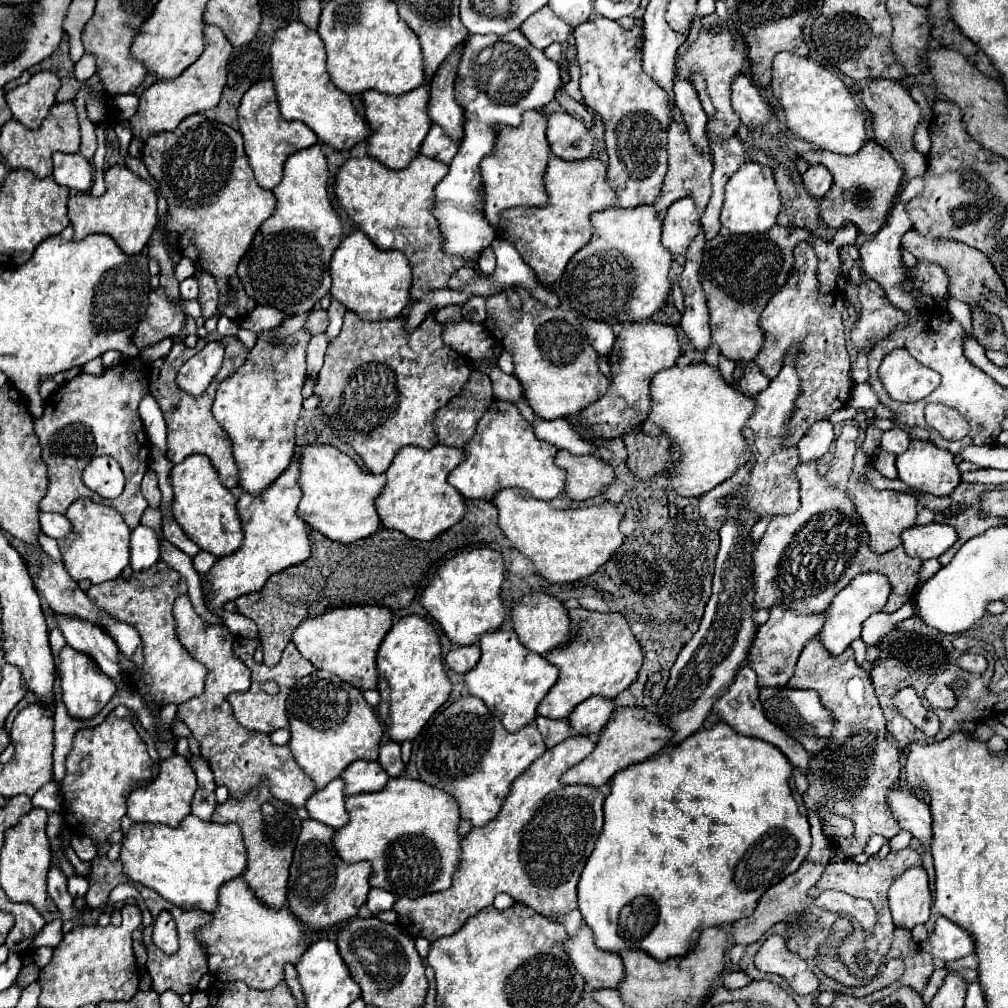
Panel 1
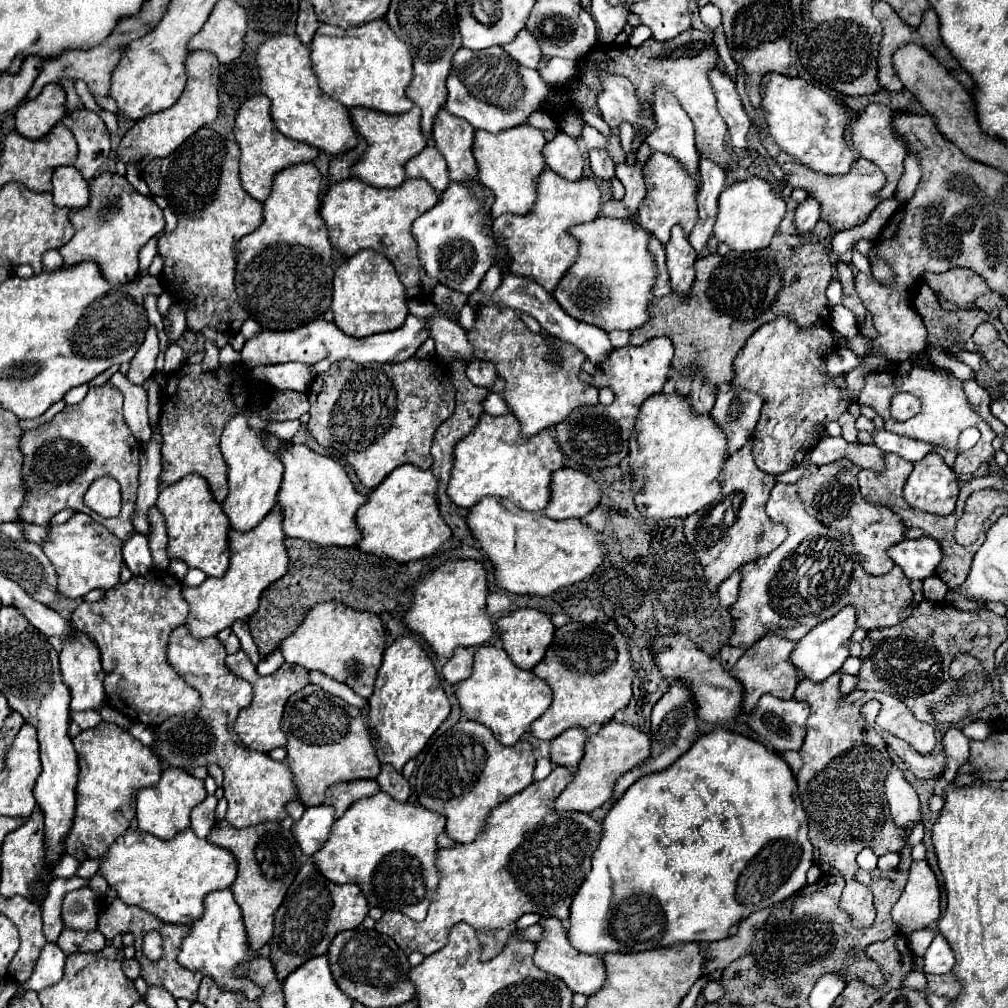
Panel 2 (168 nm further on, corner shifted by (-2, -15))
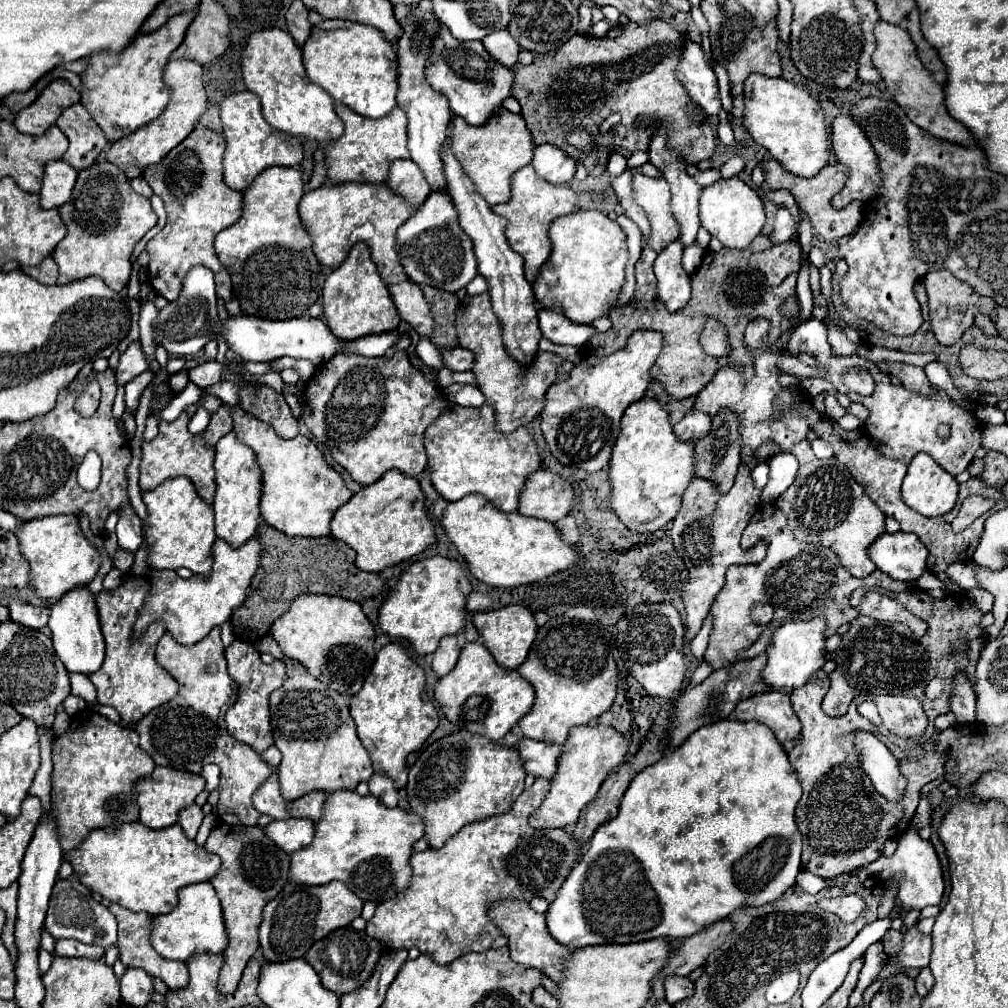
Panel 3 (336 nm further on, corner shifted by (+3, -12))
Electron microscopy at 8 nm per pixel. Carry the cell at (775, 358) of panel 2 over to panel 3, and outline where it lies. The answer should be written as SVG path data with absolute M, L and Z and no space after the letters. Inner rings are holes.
M755 319L755 321L751 321L747 325L743 343L745 343L745 349L751 351L753 371L755 371L749 381L745 379L741 367L723 367L709 381L709 385L701 393L697 393L697 397L695 397L695 409L699 409L699 411L707 411L709 415L715 415L721 409L731 409L731 411L735 411L741 417L741 447L743 447L741 449L741 461L747 463L749 467L755 467L759 463L759 459L755 457L755 449L759 449L759 445L763 445L767 441L773 441L775 445L781 447L781 451L791 451L799 441L803 441L807 437L807 431L809 431L809 423L797 411L797 407L785 411L781 417L775 417L773 401L775 401L777 393L787 389L793 395L801 395L803 393L803 387L801 387L803 377L793 375L797 383L789 385L789 387L783 387L783 385L777 383L779 377L785 375L785 371L779 367L779 359L785 353L771 349L769 339L767 339L769 327L771 325L769 325L767 319Z

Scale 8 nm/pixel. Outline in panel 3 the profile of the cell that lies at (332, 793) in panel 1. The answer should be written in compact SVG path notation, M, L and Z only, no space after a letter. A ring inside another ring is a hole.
M287 819L287 821L271 821L265 827L265 833L287 853L295 853L307 847L315 835L315 823L311 819Z

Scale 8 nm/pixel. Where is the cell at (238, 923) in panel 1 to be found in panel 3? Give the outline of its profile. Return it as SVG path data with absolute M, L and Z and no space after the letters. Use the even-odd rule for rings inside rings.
M211 883L187 885L179 889L179 905L167 915L155 917L151 943L157 953L161 953L165 959L175 959L175 961L187 961L189 957L203 953L221 955L229 943L225 919L221 913L223 913L221 901Z

